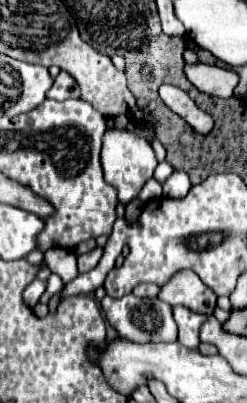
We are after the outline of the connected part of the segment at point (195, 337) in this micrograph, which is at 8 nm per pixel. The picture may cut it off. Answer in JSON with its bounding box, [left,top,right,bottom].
[173,305,207,349]

